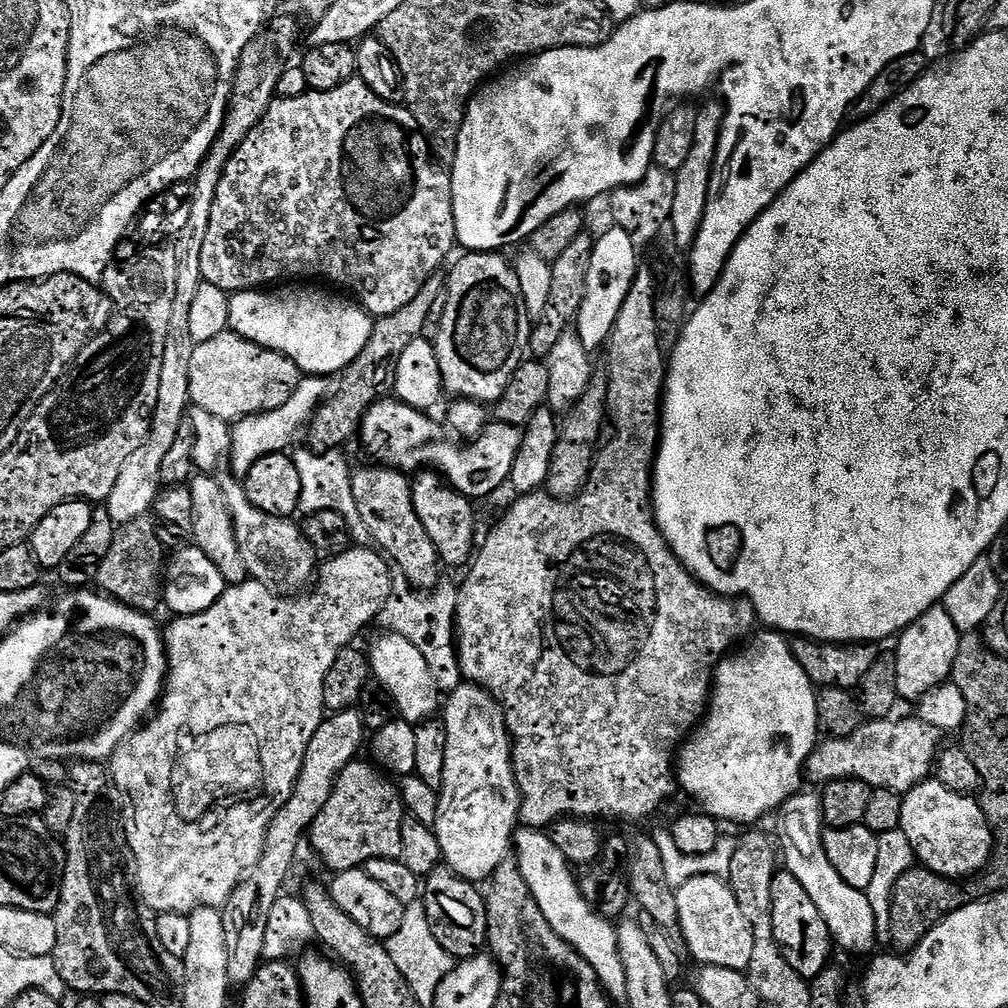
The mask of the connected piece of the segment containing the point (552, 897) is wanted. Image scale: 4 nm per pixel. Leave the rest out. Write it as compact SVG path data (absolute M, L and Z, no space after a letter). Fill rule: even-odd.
M521 827L514 836L514 859L519 864L522 878L526 878L526 886L530 886L530 894L534 894L534 902L538 902L538 910L542 910L546 922L550 922L553 930L582 959L590 962L600 979L600 985L613 1001L627 1001L624 963L618 950L613 921L601 916L599 911L584 899L581 885L572 877L573 869L568 859L564 857L562 850L558 850L558 846L554 846L551 835L544 830Z

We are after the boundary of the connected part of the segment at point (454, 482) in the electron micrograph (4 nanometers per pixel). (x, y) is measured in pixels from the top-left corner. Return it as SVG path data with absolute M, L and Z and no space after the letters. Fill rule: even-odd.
M381 398L371 404L361 418L358 440L364 443L364 448L370 455L377 456L380 459L377 461L383 462L387 467L405 474L416 474L421 470L439 472L452 487L469 498L488 496L511 481L514 460L518 458L524 437L521 429L492 422L481 436L467 441L465 446L455 439L444 440L445 429L440 429L432 418L429 413L406 406L401 400Z

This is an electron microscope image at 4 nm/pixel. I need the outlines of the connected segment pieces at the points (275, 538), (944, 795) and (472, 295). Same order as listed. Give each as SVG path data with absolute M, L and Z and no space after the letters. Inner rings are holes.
M228 478L228 481L225 479L222 487L234 522L238 550L242 554L242 562L246 564L249 577L284 594L307 589L317 571L318 557L304 536L301 525L291 519L271 516L255 508L248 501L243 483L235 479Z
M935 778L923 780L902 796L902 818L899 831L910 838L910 846L914 850L917 861L923 867L939 876L947 876L950 880L959 881L961 878L971 878L987 869L992 858L992 827L980 809L979 799L962 792L952 792L945 784Z
M487 251L462 257L448 280L446 276L444 313L434 343L445 393L492 406L502 398L510 378L524 363L534 324L522 302L515 267L500 257L503 255Z

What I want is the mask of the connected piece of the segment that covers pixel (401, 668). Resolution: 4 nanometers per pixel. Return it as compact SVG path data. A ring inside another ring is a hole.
M380 634L370 651L370 672L385 690L392 695L392 703L399 719L416 726L435 717L442 708L442 693L431 676L426 659L404 636Z

